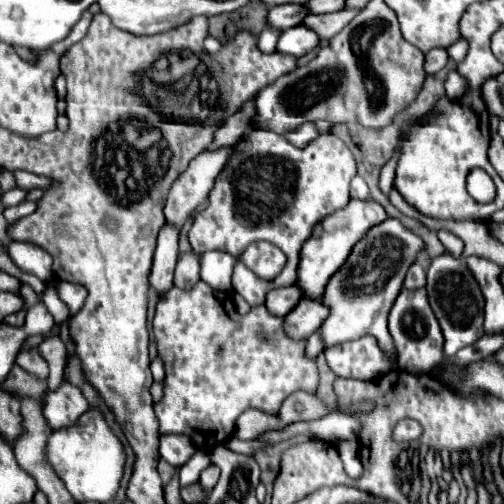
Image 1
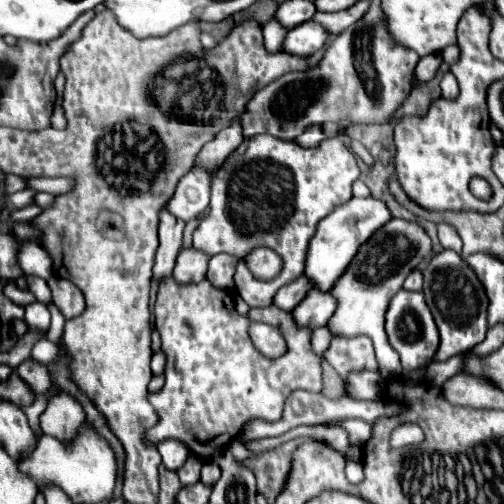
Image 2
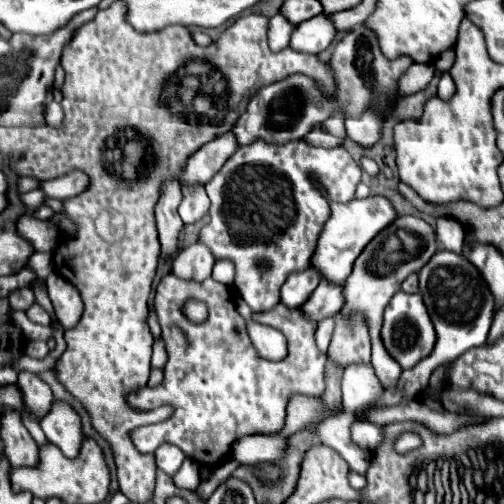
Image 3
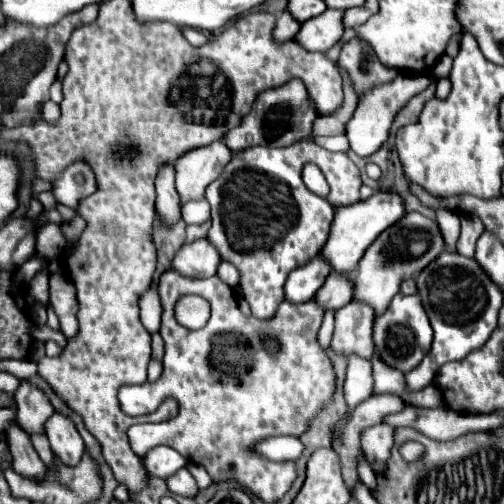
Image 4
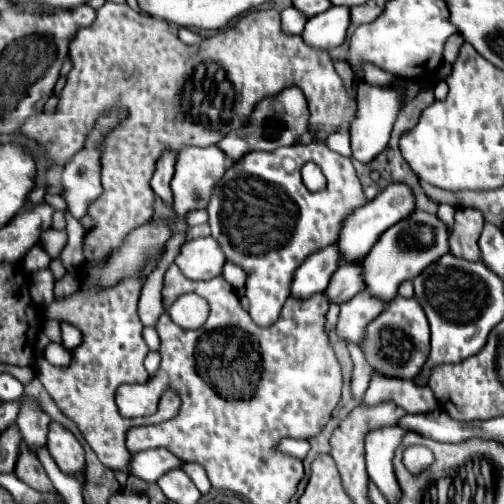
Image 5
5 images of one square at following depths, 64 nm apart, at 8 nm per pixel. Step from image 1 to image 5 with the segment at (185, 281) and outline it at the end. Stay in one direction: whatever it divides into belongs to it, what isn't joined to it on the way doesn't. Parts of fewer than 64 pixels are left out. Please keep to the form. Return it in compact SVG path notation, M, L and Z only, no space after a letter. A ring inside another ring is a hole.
M198 238L192 242L186 242L180 248L180 254L176 256L176 266L182 270L182 274L190 280L210 280L222 272L222 266L226 262L220 246L216 240Z

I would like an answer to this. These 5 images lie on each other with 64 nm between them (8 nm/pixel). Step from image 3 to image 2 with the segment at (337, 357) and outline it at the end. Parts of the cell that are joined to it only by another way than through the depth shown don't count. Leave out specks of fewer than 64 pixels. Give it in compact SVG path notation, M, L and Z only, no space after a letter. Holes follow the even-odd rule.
M332 338L332 344L324 352L324 358L342 380L346 380L352 372L378 372L376 354L370 338Z

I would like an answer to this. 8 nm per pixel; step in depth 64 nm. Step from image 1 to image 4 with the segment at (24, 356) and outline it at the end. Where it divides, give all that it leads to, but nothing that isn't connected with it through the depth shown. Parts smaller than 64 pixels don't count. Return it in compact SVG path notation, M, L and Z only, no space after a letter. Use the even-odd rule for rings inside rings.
M22 380L16 394L16 408L18 408L18 424L28 432L44 432L44 422L54 414L54 408L44 390Z

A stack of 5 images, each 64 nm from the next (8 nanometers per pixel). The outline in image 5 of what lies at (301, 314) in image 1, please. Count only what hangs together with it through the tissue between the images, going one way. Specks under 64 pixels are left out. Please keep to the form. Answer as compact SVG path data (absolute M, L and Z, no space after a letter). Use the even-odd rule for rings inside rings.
M344 264L332 274L330 284L324 290L324 296L328 296L330 304L342 304L352 296L356 296L362 288L364 282L362 282L360 264Z

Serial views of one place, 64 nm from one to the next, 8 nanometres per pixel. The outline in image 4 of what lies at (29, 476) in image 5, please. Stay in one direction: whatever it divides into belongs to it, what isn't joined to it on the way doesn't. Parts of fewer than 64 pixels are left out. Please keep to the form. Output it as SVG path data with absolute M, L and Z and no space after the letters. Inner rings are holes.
M12 420L10 428L4 430L4 436L8 436L8 448L12 452L12 470L22 476L42 478L46 474L46 466L34 450L30 436L16 428L16 420Z

